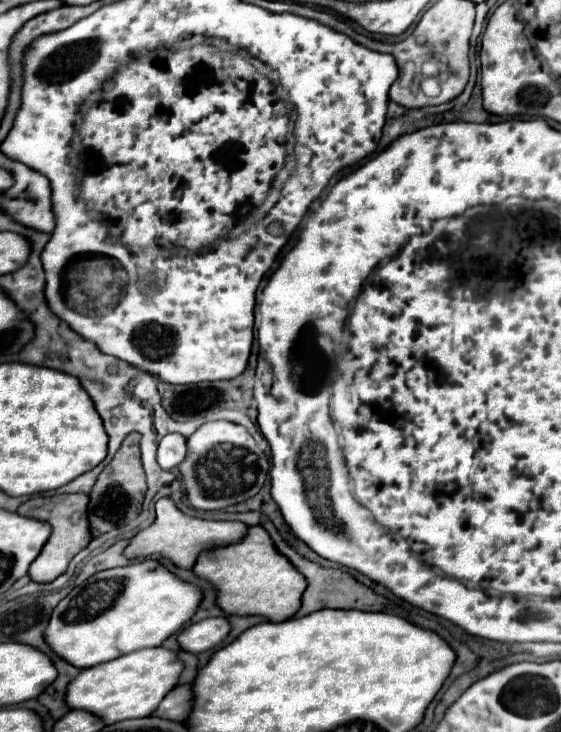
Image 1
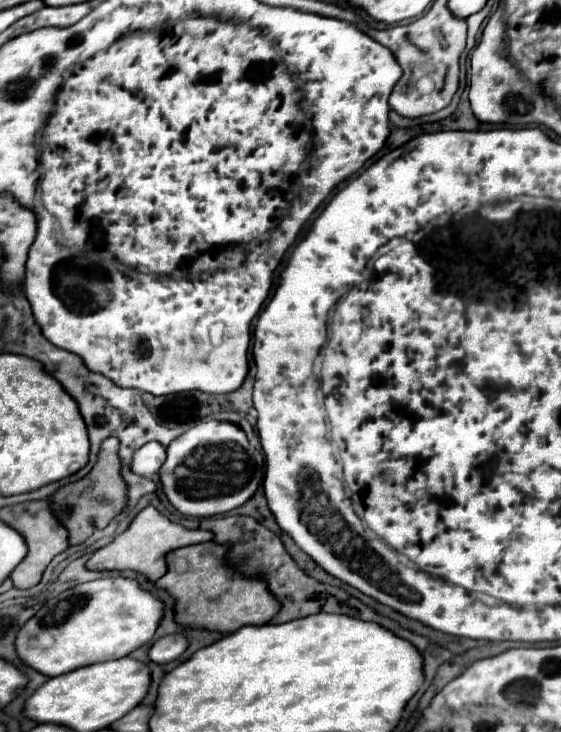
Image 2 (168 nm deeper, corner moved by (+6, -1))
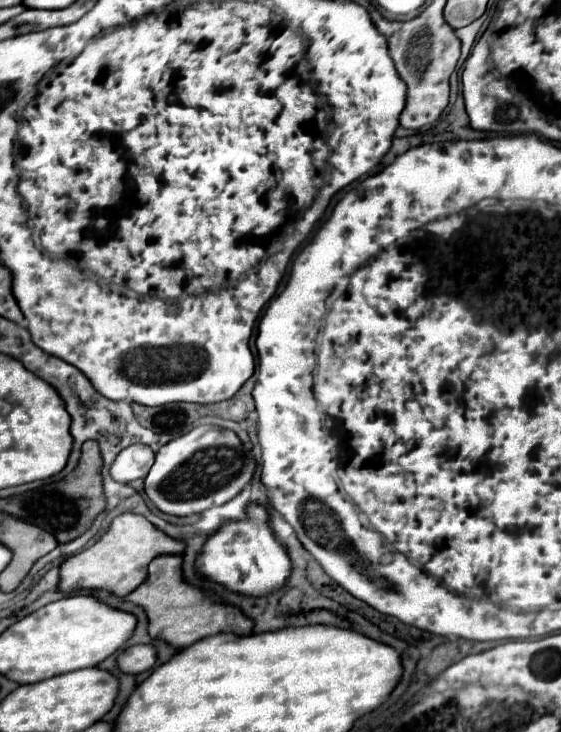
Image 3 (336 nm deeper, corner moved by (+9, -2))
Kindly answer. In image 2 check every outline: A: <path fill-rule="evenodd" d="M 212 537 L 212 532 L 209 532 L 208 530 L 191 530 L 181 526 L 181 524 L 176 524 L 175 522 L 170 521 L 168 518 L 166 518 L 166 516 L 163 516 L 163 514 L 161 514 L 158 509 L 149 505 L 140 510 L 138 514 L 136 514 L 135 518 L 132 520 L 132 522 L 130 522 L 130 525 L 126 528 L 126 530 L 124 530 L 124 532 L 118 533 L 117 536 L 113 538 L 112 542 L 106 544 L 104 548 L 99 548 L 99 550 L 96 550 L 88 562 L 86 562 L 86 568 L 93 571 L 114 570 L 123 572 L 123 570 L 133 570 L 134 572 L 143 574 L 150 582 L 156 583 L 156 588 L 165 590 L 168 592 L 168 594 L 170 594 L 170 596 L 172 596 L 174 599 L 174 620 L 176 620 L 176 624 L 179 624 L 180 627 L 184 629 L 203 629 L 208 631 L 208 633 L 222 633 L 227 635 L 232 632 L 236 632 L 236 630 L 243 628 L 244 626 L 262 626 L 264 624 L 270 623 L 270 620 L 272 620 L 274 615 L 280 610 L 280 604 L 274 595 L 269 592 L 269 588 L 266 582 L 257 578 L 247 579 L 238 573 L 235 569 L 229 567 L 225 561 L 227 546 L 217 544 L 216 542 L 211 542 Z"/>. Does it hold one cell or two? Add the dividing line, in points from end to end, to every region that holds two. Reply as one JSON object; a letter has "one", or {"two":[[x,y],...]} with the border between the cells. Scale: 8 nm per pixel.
{"A":{"two":[[210,541],[183,545],[169,551],[164,557],[166,570],[156,582]]}}

